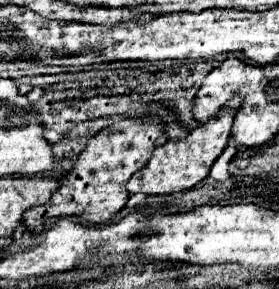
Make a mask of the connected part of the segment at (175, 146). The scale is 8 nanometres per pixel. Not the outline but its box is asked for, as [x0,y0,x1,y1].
[128,107,236,195]

